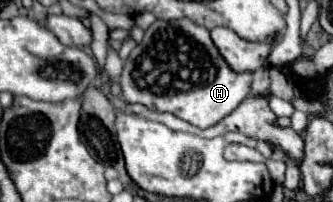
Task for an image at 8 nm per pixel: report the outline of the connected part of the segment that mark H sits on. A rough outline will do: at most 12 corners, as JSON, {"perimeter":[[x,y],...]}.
{"perimeter":[[158,19],[126,59],[126,103],[206,129],[248,97],[208,29]]}

